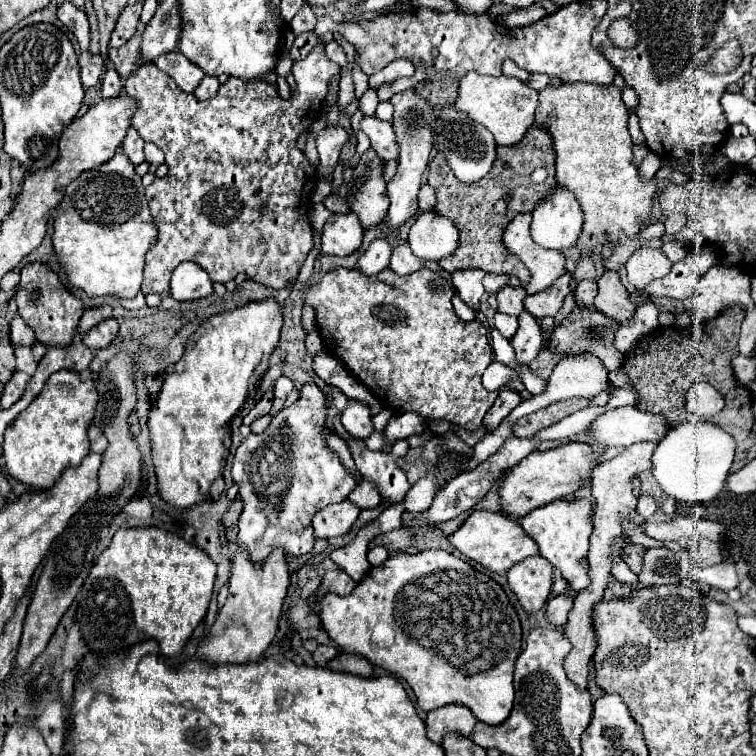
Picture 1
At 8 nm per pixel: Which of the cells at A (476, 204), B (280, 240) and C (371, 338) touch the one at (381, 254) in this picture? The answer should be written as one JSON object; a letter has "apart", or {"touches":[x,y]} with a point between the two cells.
{"A":"apart","B":"apart","C":{"touches":[369,275]}}

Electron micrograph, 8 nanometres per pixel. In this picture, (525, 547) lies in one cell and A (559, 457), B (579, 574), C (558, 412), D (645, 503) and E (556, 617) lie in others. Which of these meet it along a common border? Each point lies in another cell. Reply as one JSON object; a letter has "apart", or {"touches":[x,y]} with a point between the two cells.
{"A":{"touches":[508,517]},"B":{"touches":[530,537]},"C":"apart","D":"apart","E":"apart"}

